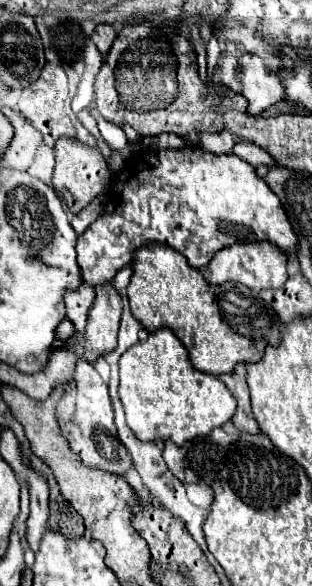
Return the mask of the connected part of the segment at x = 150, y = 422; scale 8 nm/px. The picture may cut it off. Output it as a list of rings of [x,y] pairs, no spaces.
[[[160,328],[152,332],[144,342],[134,344],[122,354],[120,358],[120,400],[126,412],[126,422],[136,434],[136,438],[144,442],[152,442],[156,438],[172,440],[178,446],[182,446],[184,442],[196,436],[210,434],[214,428],[228,422],[236,410],[236,398],[226,388],[226,384],[214,374],[196,370],[188,360],[188,352],[184,344],[168,328]]]

